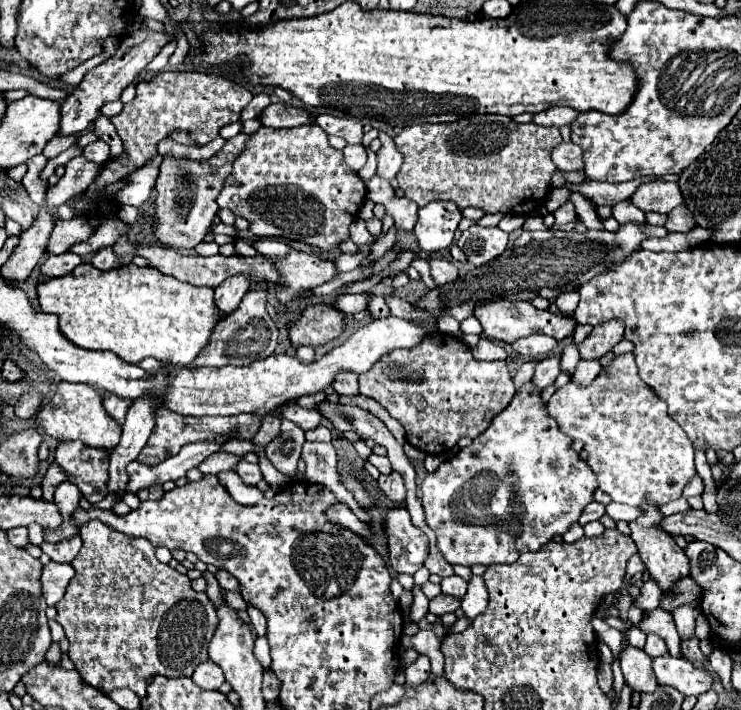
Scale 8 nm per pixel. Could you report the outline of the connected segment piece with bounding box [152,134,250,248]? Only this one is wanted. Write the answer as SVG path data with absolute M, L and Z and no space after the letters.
M238 134L224 142L222 150L208 158L208 160L190 160L190 158L176 158L172 154L162 156L162 166L156 182L156 200L154 200L154 228L152 230L166 230L166 244L170 248L194 248L204 240L210 230L210 224L218 212L216 196L224 186L226 176L232 170L234 158L242 152L246 140L250 136Z

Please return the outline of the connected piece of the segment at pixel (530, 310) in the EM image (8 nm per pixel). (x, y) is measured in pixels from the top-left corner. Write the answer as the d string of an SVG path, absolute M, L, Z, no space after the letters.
M496 300L496 302L486 302L482 306L474 308L474 316L482 324L482 334L492 340L502 340L502 342L514 342L516 338L530 336L534 332L552 336L556 340L564 340L566 336L572 334L576 320L574 318L564 318L556 316L550 310L536 310L530 302L510 302L510 300Z

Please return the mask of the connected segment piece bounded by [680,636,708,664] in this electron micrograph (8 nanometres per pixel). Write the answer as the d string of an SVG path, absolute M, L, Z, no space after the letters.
M696 636L682 640L682 642L680 642L680 650L682 650L682 656L686 656L686 658L688 658L690 662L694 662L694 664L702 664L702 662L708 660L708 658L700 652L700 648L698 648L698 638L696 638Z

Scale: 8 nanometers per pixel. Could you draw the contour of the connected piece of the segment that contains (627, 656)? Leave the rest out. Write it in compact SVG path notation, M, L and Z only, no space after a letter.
M624 646L620 656L620 668L624 674L626 684L636 692L652 692L656 690L658 682L652 670L652 658L634 646Z

